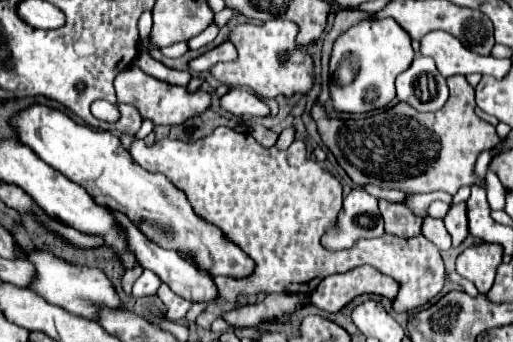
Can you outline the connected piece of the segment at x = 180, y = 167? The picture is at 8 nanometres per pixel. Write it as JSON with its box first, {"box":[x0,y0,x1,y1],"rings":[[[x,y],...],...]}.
{"box":[130,127,444,313],"rings":[[[218,127],[212,135],[198,139],[194,143],[184,141],[172,141],[164,139],[154,143],[152,147],[146,147],[144,141],[134,139],[130,145],[132,159],[152,173],[164,173],[172,185],[176,185],[180,191],[186,193],[190,199],[190,205],[198,217],[204,221],[216,225],[228,241],[238,245],[254,263],[254,271],[250,277],[234,279],[234,277],[212,277],[218,287],[218,297],[212,301],[216,305],[234,305],[238,297],[258,295],[258,293],[300,293],[308,295],[314,291],[314,287],[320,285],[320,281],[328,275],[346,273],[360,265],[372,265],[384,275],[390,275],[398,281],[400,291],[392,301],[392,309],[396,313],[410,313],[422,305],[426,305],[430,299],[434,299],[442,287],[444,287],[444,261],[438,253],[438,249],[424,237],[412,237],[412,239],[400,239],[390,237],[384,233],[378,239],[366,239],[358,241],[354,249],[330,253],[322,247],[320,237],[324,231],[336,221],[336,215],[340,211],[342,203],[342,185],[340,181],[326,169],[322,169],[316,161],[306,157],[306,143],[294,141],[288,149],[278,147],[262,147],[250,133],[236,133],[230,127]]]}

